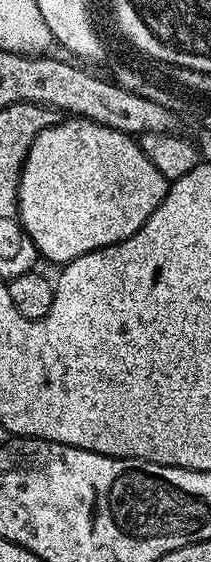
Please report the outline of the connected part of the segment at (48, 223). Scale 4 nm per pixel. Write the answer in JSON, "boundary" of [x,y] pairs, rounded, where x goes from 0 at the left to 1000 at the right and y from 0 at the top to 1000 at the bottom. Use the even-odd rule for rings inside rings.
{"boundary":[[[299,210],[280,219],[194,231],[194,238],[175,238],[156,246],[156,260],[137,260],[137,274],[118,281],[100,331],[90,333],[90,395],[133,423],[156,431],[156,438],[175,438],[190,457],[209,464],[218,461],[246,463],[251,468],[280,470],[275,473],[313,473],[336,463],[384,459],[384,452],[422,452],[464,441],[536,438],[555,431],[611,423],[649,409],[668,409],[668,402],[716,386],[725,374],[744,374],[744,367],[763,367],[796,333],[801,322],[763,310],[763,302],[744,302],[744,295],[725,295],[725,288],[706,288],[687,267],[645,244],[611,242],[573,231],[536,231],[517,224],[479,224],[436,214]]]}

